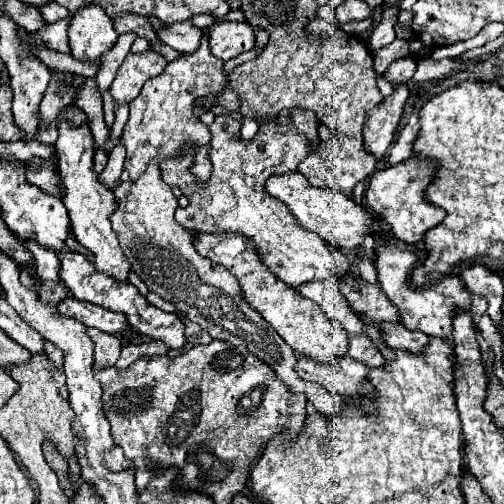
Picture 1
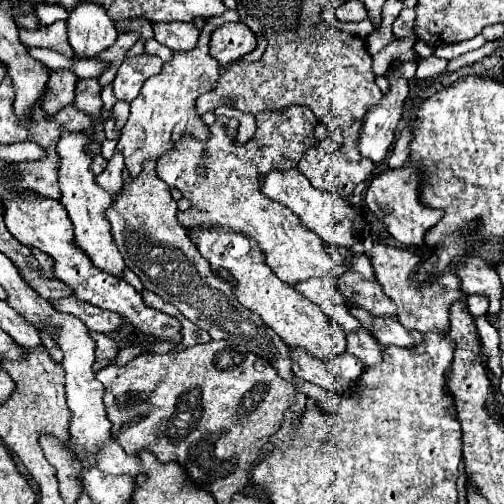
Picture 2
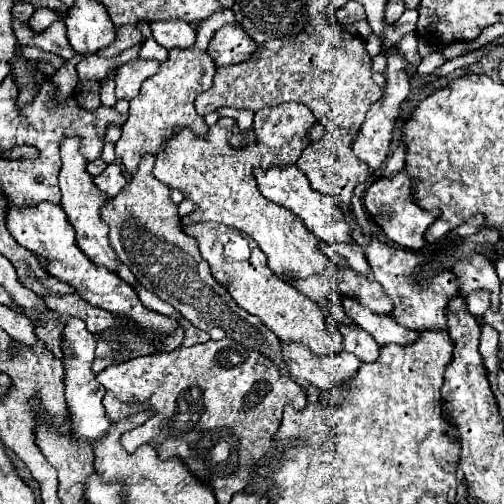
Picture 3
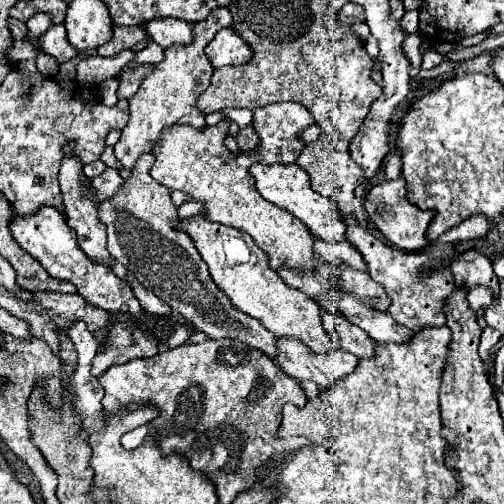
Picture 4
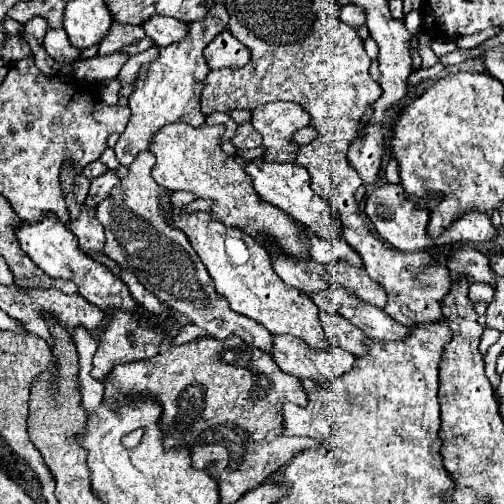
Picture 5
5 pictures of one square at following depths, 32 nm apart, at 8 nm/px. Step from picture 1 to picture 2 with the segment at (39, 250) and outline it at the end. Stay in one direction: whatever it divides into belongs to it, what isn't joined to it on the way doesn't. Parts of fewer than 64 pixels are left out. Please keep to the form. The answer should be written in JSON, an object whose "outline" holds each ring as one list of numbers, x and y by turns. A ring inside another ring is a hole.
{"outline":[[32,248,32,252,34,252,36,260,40,262,40,270,44,272,44,276,48,276,48,278,54,278,54,274,52,274,52,258,50,258,48,254,44,254,44,252,38,252,36,248]]}

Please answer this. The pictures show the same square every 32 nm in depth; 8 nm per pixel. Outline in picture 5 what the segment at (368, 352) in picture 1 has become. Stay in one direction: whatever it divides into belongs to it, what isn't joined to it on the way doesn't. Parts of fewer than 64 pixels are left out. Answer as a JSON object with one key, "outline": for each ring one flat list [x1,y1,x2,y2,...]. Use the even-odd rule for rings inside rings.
{"outline":[[318,312,318,318,322,322,322,328,326,332,326,338,330,342,336,340,336,344,352,354,364,354,366,346,362,344,364,332,360,328,354,328,348,320,344,320,342,316,334,316,330,312]]}

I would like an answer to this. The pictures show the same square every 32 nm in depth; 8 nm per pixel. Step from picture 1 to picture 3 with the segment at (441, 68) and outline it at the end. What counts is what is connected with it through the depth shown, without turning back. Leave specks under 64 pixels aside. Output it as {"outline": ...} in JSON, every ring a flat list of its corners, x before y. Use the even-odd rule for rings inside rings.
{"outline":[[430,52,428,56,422,58,422,64,418,66,418,74,430,74,432,70,440,68,444,64,444,60,438,60,438,54,436,52]]}

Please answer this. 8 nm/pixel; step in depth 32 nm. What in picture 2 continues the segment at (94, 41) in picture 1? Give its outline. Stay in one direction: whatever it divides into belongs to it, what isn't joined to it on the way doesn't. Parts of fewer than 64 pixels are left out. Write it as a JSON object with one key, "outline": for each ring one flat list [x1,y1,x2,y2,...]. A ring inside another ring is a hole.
{"outline":[[78,4,68,20,68,40,78,58,98,56,110,48,118,36,114,22,100,4]]}

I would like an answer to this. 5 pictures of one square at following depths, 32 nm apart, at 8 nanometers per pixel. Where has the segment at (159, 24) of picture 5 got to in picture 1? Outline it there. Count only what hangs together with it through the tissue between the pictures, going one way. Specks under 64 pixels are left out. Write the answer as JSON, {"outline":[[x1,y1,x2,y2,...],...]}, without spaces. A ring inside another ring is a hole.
{"outline":[[174,22,174,24,162,26,156,36,162,44,168,44,182,54,188,54,200,46,202,34,204,32,196,26,192,26,192,22]]}

